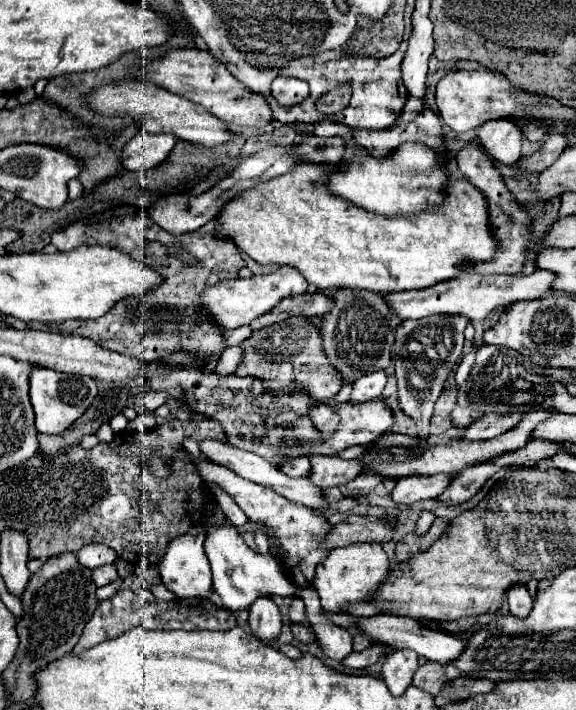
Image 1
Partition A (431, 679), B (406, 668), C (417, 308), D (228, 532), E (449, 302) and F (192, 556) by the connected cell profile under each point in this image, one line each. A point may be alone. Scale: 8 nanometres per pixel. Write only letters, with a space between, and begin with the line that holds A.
A
B
C E
D
F

